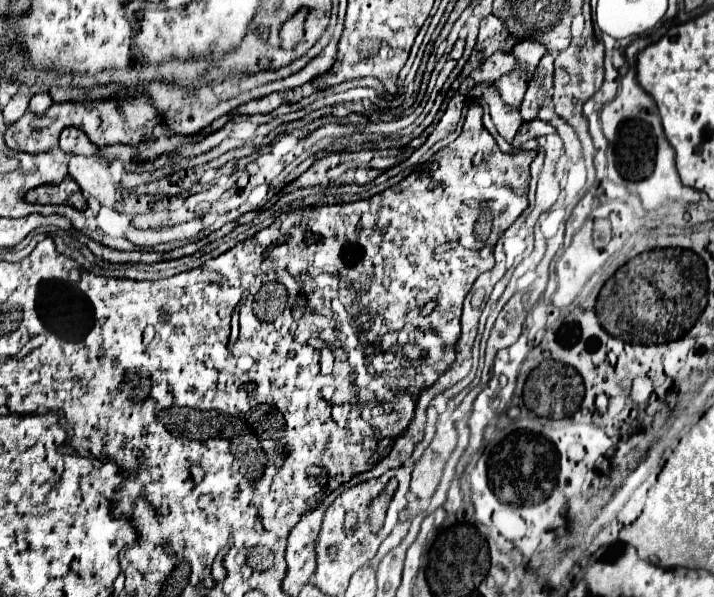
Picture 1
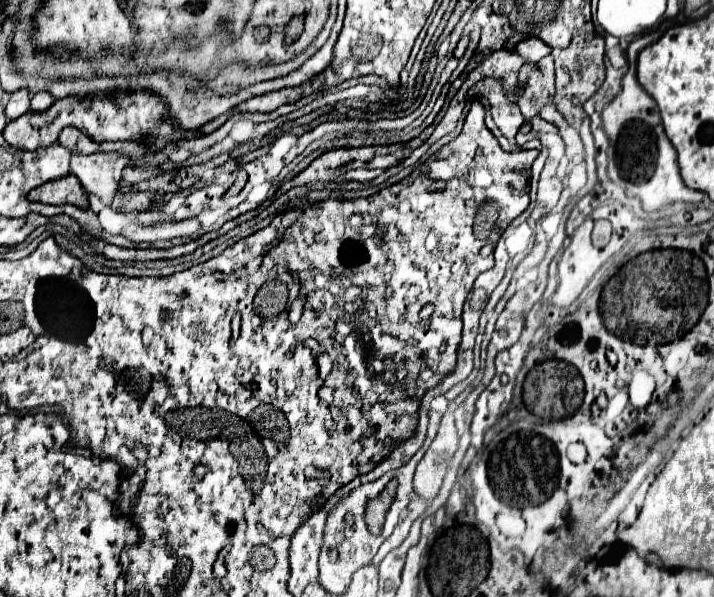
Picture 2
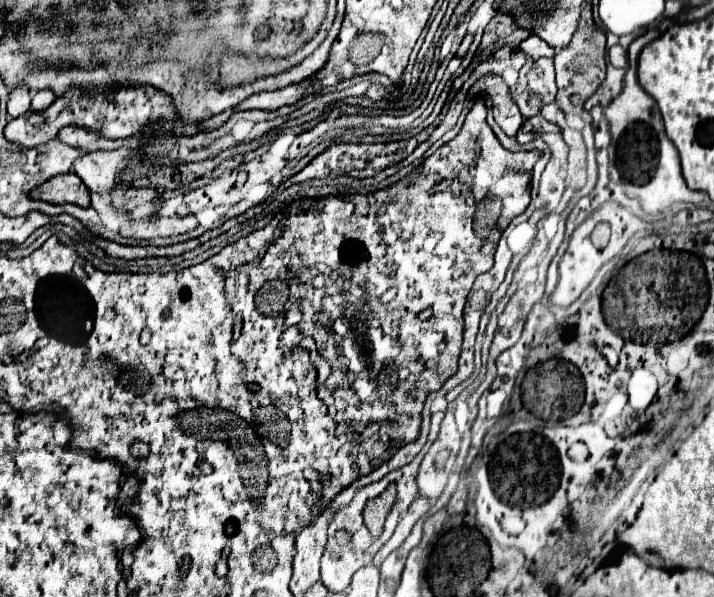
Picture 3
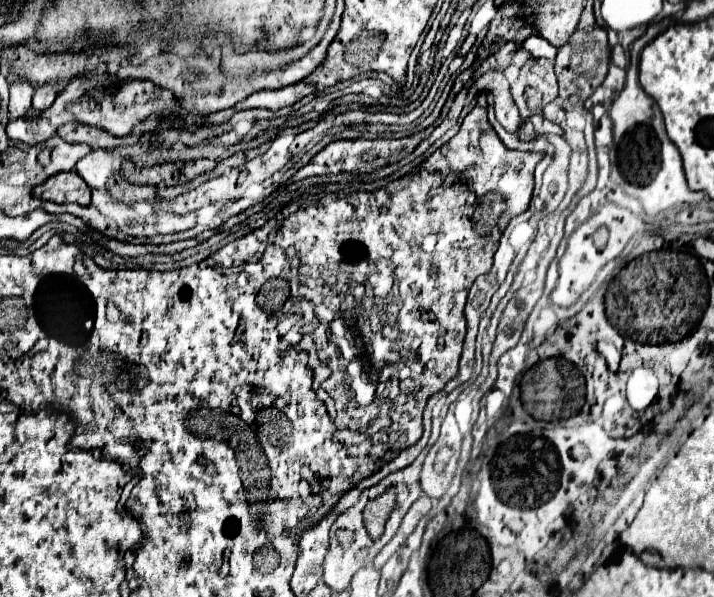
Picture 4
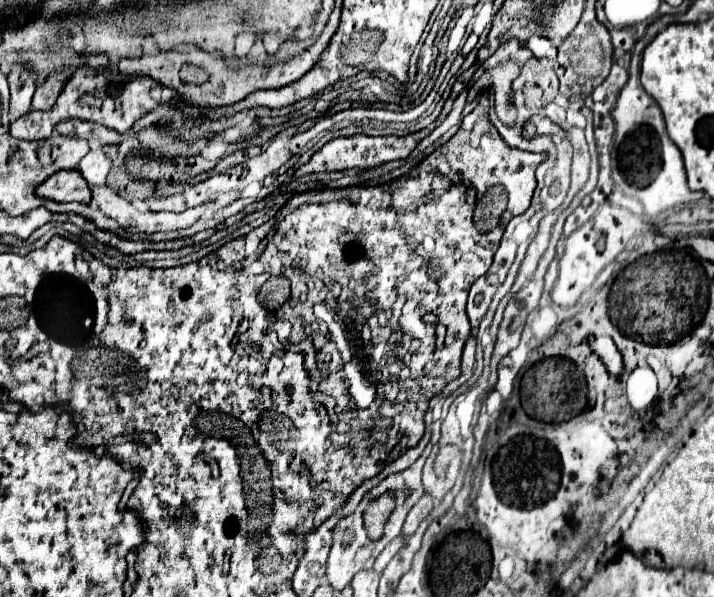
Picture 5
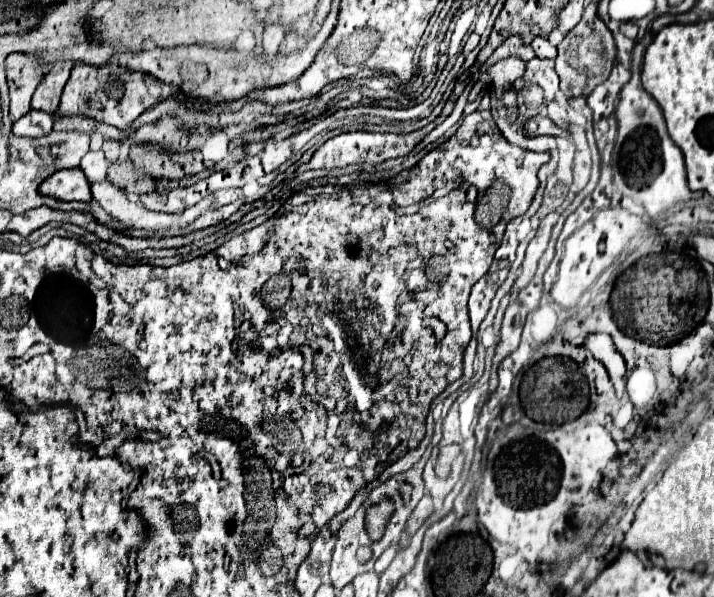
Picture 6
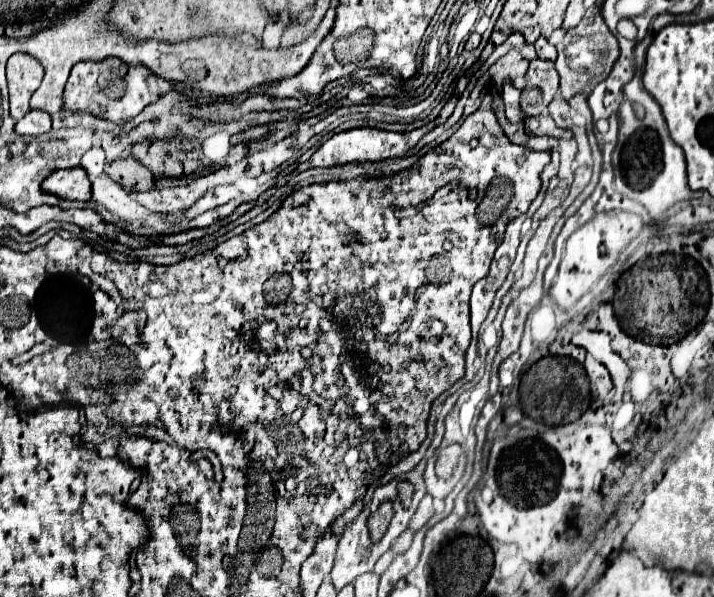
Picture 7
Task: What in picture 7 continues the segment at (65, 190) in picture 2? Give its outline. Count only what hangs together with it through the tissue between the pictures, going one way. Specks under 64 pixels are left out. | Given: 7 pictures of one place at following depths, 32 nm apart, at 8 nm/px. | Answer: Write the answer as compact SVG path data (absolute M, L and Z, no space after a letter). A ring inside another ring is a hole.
M80 166L72 170L56 170L42 182L42 190L64 200L90 200L90 180Z

